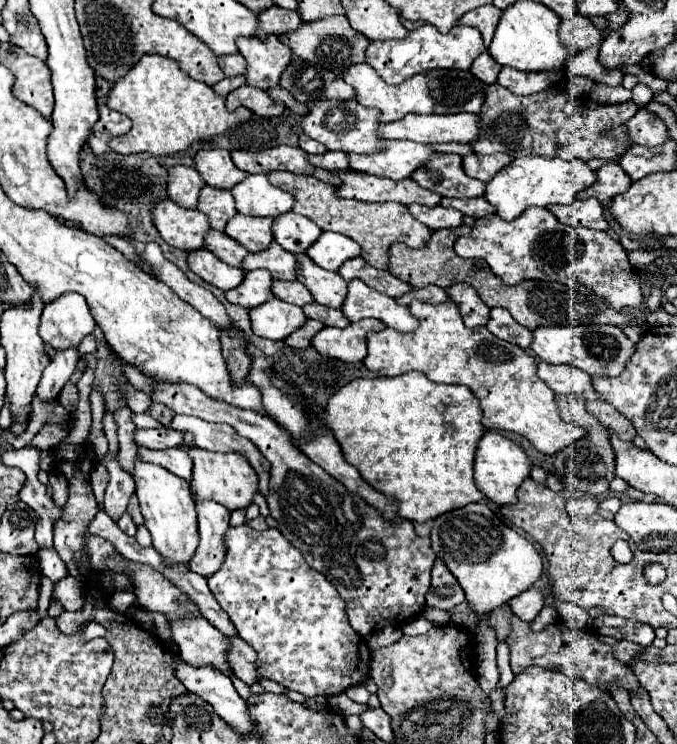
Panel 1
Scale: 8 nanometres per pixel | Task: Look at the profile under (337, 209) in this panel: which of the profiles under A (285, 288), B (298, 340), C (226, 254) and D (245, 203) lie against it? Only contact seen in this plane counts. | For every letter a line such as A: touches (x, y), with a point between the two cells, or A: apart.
A: apart
B: apart
C: apart
D: touches (282, 190)

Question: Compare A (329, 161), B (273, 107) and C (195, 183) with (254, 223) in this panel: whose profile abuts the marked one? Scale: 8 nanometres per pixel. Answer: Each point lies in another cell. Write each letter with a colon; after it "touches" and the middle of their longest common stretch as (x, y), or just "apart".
A: apart
B: apart
C: apart

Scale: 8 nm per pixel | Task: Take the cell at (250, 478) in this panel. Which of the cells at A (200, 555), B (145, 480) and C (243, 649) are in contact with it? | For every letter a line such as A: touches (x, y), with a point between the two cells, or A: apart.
A: touches (214, 501)
B: touches (191, 491)
C: apart

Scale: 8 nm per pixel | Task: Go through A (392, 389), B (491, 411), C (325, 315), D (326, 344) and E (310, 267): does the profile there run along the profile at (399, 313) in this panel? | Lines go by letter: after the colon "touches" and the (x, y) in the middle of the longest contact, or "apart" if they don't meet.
A: apart
B: touches (407, 331)
C: touches (345, 315)
D: touches (370, 318)
E: touches (345, 295)

